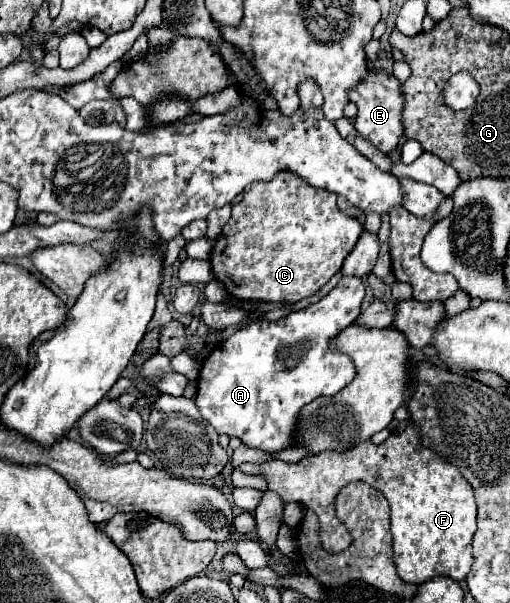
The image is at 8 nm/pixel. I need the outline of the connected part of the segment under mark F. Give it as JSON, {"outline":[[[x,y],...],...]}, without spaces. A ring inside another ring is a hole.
{"outline":[[[409,424],[401,434],[391,434],[379,446],[371,440],[363,440],[359,446],[353,446],[343,454],[323,452],[307,456],[297,464],[281,460],[241,464],[239,470],[243,474],[263,476],[269,490],[277,492],[287,504],[297,502],[315,510],[319,518],[319,540],[329,554],[343,552],[351,544],[345,524],[341,524],[333,512],[337,492],[349,482],[363,480],[377,488],[389,502],[395,566],[403,582],[423,584],[433,576],[449,576],[461,582],[471,570],[471,540],[477,530],[473,490],[451,462],[445,462],[439,454],[421,444],[417,424]]]}

